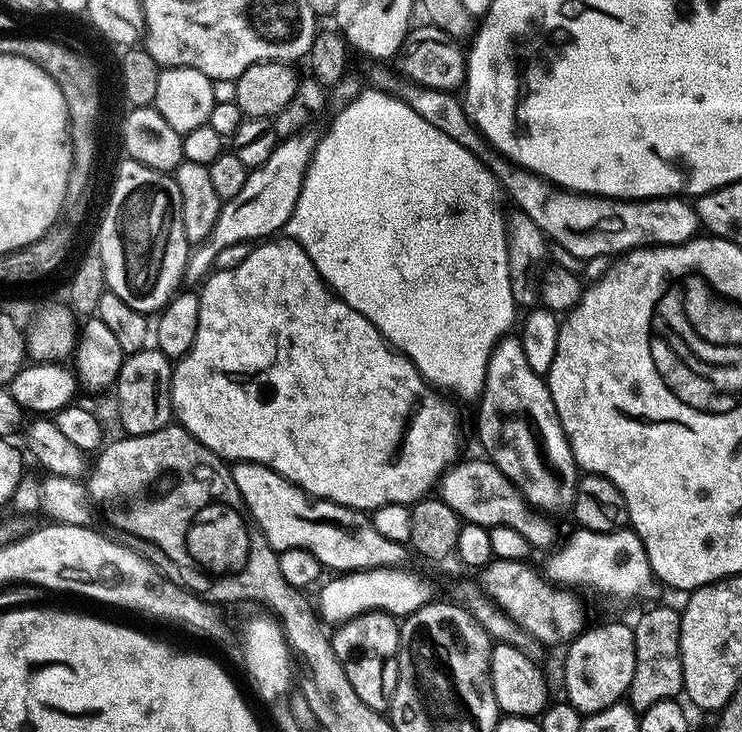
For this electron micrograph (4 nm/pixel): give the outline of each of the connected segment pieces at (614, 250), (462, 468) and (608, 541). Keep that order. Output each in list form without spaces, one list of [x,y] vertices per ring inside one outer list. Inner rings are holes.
[[[405,87],[402,99],[430,126],[438,126],[442,134],[454,138],[458,146],[466,146],[496,176],[507,199],[525,212],[548,235],[549,241],[564,252],[577,256],[580,260],[596,260],[599,256],[619,257],[634,248],[665,248],[675,244],[685,244],[701,231],[702,225],[695,207],[687,199],[674,196],[659,196],[657,200],[609,200],[600,196],[589,196],[569,192],[547,181],[517,168],[511,161],[506,161],[473,127],[472,121],[464,113],[463,103],[455,100],[452,92],[439,92],[433,88]]]
[[[461,459],[444,472],[438,481],[439,500],[446,502],[450,510],[458,513],[461,521],[487,529],[509,527],[518,530],[532,544],[533,549],[551,549],[557,543],[556,528],[548,521],[551,519],[533,508],[510,482],[510,478],[506,478],[506,474],[502,474],[502,470],[498,470],[498,466],[494,466],[491,460],[479,459]]]
[[[580,528],[562,544],[547,553],[548,561],[542,567],[543,575],[561,589],[585,588],[608,600],[644,600],[658,588],[646,550],[636,532],[591,532]]]

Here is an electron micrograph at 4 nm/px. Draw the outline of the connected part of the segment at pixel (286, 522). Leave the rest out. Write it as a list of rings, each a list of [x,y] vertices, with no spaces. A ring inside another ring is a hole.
[[[239,462],[231,465],[234,486],[238,486],[238,494],[248,507],[248,514],[256,521],[262,530],[262,534],[275,548],[277,553],[285,552],[291,548],[305,548],[318,558],[318,562],[325,569],[333,568],[336,574],[345,572],[362,572],[366,568],[399,568],[404,564],[405,545],[398,542],[390,542],[372,524],[372,517],[367,511],[359,508],[347,508],[336,504],[333,500],[318,500],[308,495],[303,488],[297,484],[291,484],[286,477],[270,470],[261,464],[241,464]]]

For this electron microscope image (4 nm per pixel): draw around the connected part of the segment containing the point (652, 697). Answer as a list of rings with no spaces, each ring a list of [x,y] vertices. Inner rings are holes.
[[[660,604],[657,608],[648,608],[633,623],[635,634],[635,668],[634,678],[628,688],[628,702],[634,710],[640,712],[663,700],[679,697],[684,691],[682,662],[680,661],[680,612]]]

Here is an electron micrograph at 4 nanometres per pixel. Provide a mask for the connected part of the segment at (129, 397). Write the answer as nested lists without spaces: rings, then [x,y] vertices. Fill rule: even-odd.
[[[146,346],[141,352],[127,353],[114,383],[115,390],[118,424],[127,435],[154,434],[154,430],[162,430],[173,419],[174,364],[159,348]]]

